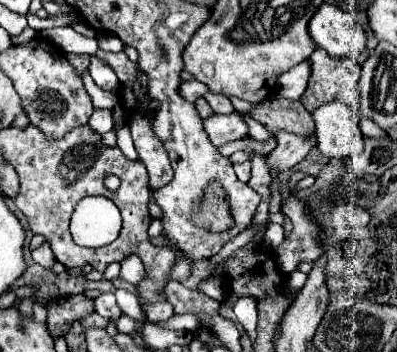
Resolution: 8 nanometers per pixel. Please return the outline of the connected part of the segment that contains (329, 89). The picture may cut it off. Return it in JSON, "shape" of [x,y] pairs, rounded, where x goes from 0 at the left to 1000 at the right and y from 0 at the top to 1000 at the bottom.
{"shape":[[[806,134],[781,156],[781,179],[786,213],[776,230],[776,253],[756,281],[781,321],[801,310],[811,293],[841,287],[856,270],[856,259],[897,253],[912,213],[912,190],[897,173],[836,168]]]}

